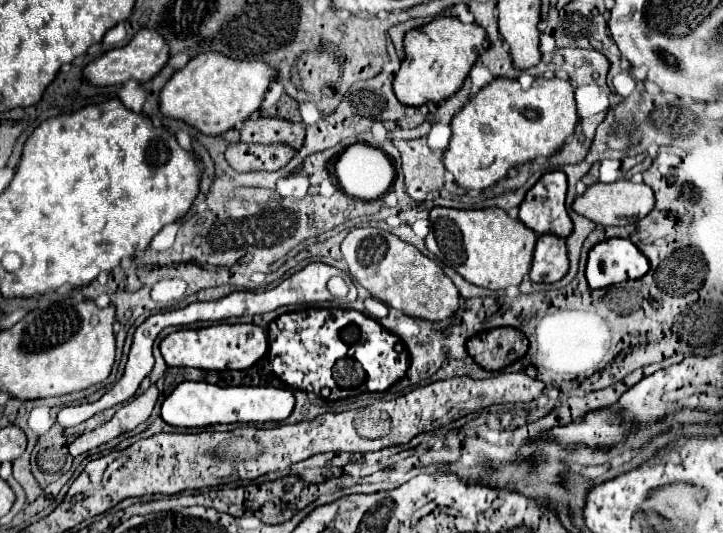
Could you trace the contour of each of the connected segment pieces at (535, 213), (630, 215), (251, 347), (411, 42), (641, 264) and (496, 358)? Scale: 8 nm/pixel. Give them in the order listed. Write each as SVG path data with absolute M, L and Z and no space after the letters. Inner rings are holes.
M561 170L543 174L521 202L519 220L535 234L567 238L571 234L571 218L565 210L565 192L567 178Z
M617 180L617 182L611 182L611 184L603 184L603 182L597 182L597 184L591 184L583 196L575 198L573 202L573 210L589 220L593 220L597 226L625 226L625 224L631 224L635 222L637 218L643 218L647 216L655 206L655 196L653 196L653 190L647 186L647 184L635 184L631 180Z
M217 324L201 330L177 330L159 344L167 366L193 366L201 370L245 370L267 352L267 334L255 324Z
M435 18L405 34L405 60L393 80L393 92L405 106L423 106L451 98L467 78L471 66L483 50L485 30L477 24L463 24L457 18Z
M609 238L589 250L585 274L589 288L605 288L629 278L641 278L647 270L649 260L631 240Z
M493 328L467 340L467 354L485 370L501 370L525 356L527 338L515 328Z

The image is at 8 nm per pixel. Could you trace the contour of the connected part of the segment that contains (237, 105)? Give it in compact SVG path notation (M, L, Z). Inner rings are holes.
M205 52L191 58L177 70L159 92L159 110L163 116L183 120L201 134L219 136L261 108L269 82L275 80L275 70L257 60L231 60L217 52Z

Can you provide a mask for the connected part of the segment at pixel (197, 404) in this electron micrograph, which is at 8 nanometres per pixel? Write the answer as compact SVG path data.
M181 382L161 406L161 418L171 426L203 428L211 424L251 424L251 422L281 422L295 406L289 390L273 386L237 386L221 388L207 382Z

